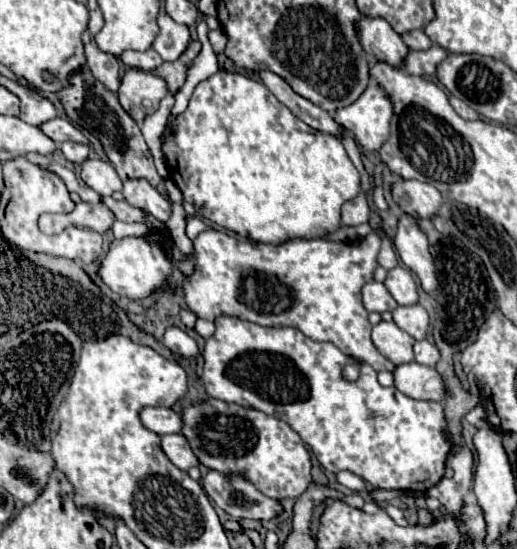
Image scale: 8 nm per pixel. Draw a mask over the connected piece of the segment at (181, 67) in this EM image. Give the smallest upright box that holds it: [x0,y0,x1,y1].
[153,42,201,94]

